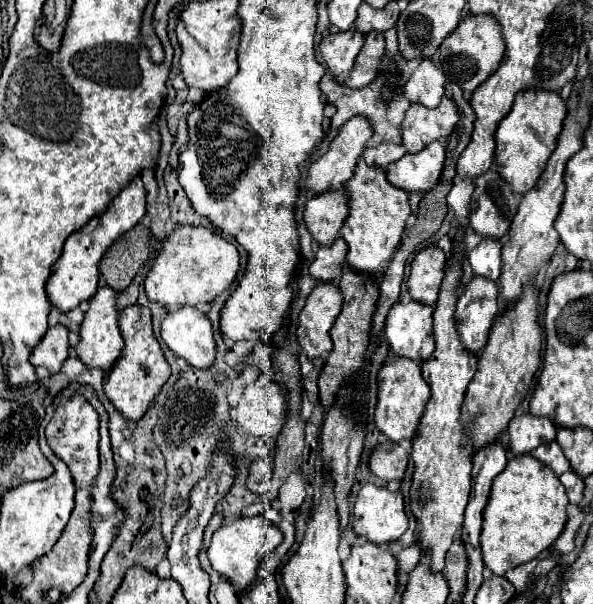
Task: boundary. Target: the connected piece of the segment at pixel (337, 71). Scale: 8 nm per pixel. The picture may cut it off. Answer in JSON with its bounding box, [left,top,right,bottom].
[320,30,364,82]

